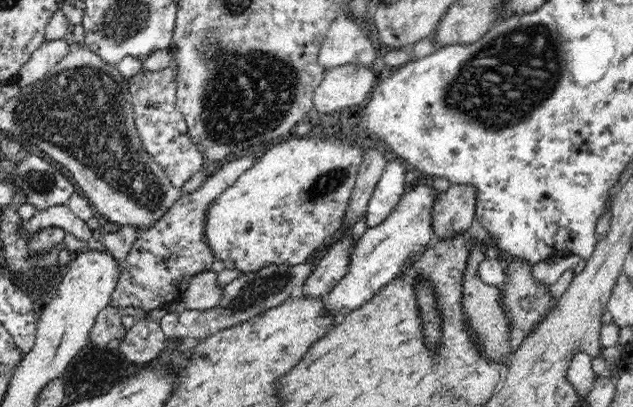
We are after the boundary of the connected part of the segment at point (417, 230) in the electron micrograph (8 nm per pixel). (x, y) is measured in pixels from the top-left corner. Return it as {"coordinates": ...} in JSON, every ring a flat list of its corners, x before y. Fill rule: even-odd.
{"coordinates":[[427,184,413,186,410,192,403,195,399,205,381,224,368,227,365,233,356,240,350,252,348,267,343,278,323,296,324,310,330,316,339,316,359,308,371,300,386,284,397,278,423,248,435,240,432,227,433,204,439,198,438,190]]}

